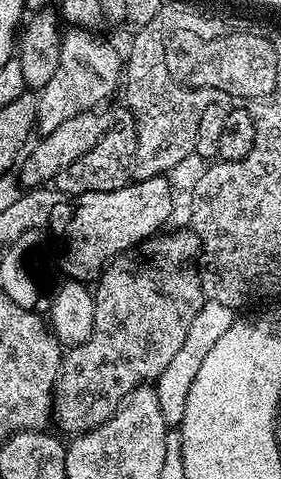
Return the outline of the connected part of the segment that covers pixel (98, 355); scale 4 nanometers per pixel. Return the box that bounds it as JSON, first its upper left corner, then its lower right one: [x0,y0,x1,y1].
[53,228,206,435]

